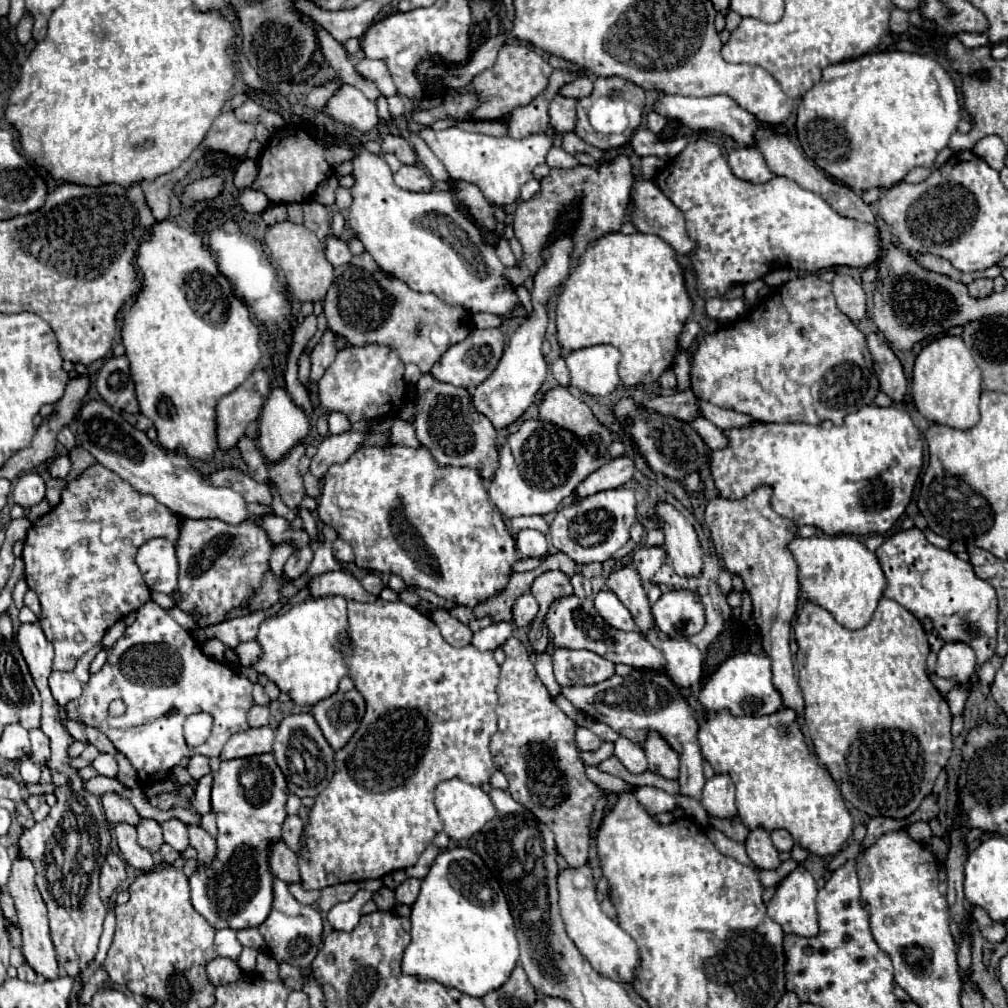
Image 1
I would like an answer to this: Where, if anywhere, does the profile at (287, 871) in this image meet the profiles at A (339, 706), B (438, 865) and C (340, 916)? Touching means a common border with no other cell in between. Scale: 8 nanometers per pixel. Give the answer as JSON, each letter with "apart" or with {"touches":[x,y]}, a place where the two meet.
{"A":"apart","B":"apart","C":"apart"}

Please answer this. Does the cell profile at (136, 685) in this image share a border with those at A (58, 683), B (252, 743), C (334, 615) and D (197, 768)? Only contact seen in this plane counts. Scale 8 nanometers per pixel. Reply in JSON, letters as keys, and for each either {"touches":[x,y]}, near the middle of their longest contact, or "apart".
{"A":{"touches":[74,699]},"B":{"touches":[230,737]},"C":{"touches":[247,677]},"D":{"touches":[200,754]}}

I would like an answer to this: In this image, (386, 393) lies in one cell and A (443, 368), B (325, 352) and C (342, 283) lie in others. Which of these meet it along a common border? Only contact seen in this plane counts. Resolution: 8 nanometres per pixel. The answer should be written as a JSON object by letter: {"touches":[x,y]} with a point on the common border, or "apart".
{"A":"apart","B":{"touches":[327,368]},"C":{"touches":[383,345]}}

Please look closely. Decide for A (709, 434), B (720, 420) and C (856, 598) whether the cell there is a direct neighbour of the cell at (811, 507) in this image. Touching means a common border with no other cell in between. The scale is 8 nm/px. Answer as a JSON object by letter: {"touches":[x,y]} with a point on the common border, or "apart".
{"A":{"touches":[726,445]},"B":{"touches":[742,427]},"C":{"touches":[842,534]}}

